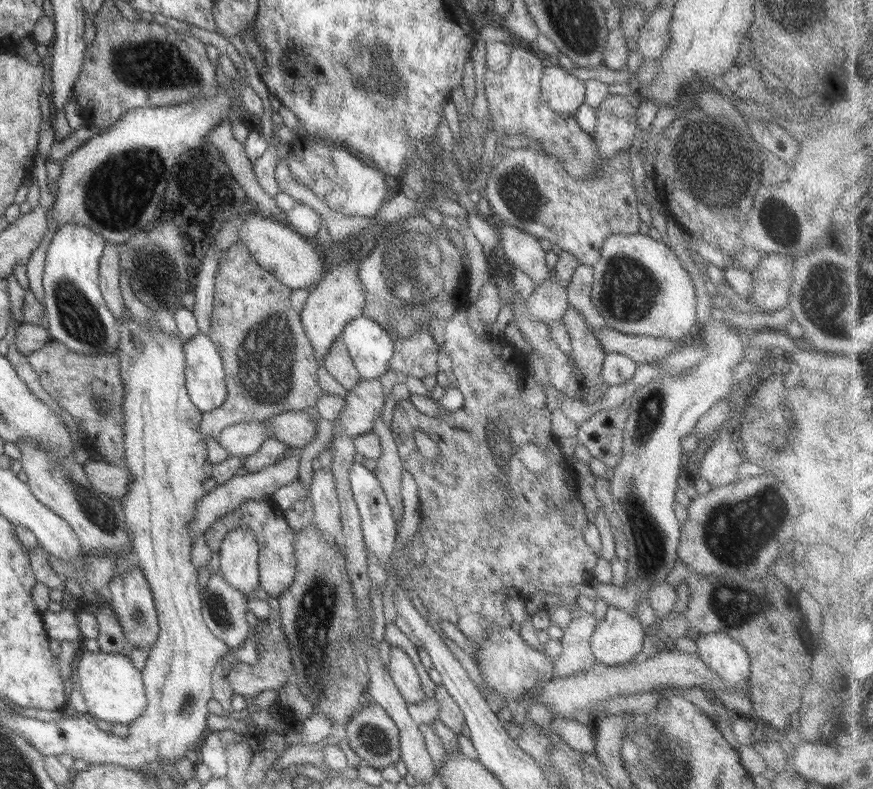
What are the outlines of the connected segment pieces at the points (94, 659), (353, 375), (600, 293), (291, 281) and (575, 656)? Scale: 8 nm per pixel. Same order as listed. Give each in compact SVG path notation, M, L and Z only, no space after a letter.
M83 651L77 656L74 662L75 674L79 692L83 697L85 712L103 720L107 724L128 725L137 718L145 708L146 698L142 685L141 671L133 667L129 657L121 653L96 654L90 651Z
M340 338L332 342L328 352L320 360L321 365L333 380L346 391L351 390L360 380Z
M640 233L611 234L599 249L599 259L591 266L591 304L610 330L628 336L647 336L678 342L698 329L695 318L696 298L692 280L682 264L665 243Z
M249 214L237 230L237 240L248 248L251 259L269 272L280 284L290 291L303 289L321 280L325 269L322 267L323 258L314 245L310 245L305 238L297 236L293 230L281 226L279 222L271 222L267 217L261 218L257 214Z
M570 611L570 621L560 640L561 652L552 657L553 677L569 676L587 670L594 662L589 637L596 621L592 613Z

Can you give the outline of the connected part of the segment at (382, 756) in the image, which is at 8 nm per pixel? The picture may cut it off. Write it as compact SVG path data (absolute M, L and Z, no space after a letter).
M361 702L361 706L344 724L344 731L346 742L362 764L381 770L399 761L397 727L378 704Z

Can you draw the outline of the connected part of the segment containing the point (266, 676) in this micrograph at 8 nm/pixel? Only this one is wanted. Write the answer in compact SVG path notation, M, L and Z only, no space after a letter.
M272 613L264 623L256 620L254 630L253 638L256 644L257 660L252 665L233 663L226 677L226 682L233 694L239 694L245 699L254 697L266 688L280 692L280 688L289 683L288 677L292 674L290 648L281 630L278 616Z

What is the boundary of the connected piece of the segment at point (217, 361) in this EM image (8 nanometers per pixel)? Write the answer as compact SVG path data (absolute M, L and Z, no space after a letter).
M197 334L183 341L183 355L184 385L189 402L201 414L217 409L225 399L226 386L221 359L217 350L215 350L215 346L213 346L207 335Z

